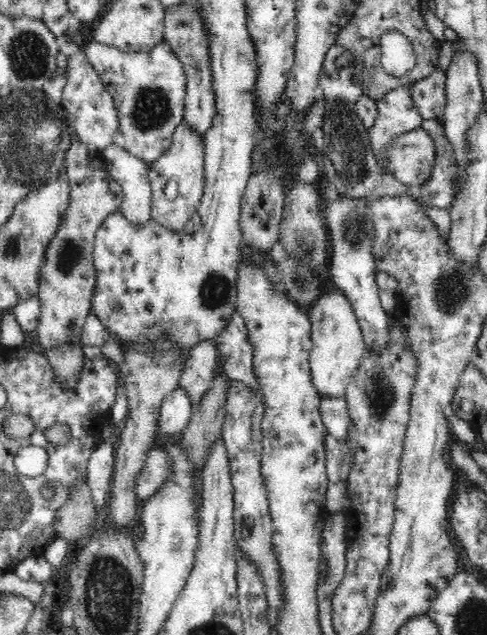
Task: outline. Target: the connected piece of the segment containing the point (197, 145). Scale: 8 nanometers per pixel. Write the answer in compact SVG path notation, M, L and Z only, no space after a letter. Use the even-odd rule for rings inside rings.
M183 121L174 131L169 149L165 150L160 158L147 165L152 189L152 221L169 228L170 231L184 229L191 216L196 213L204 192L204 157L204 136L193 131L192 127L188 127ZM171 181L177 183L177 195L173 199L167 197L167 185Z

